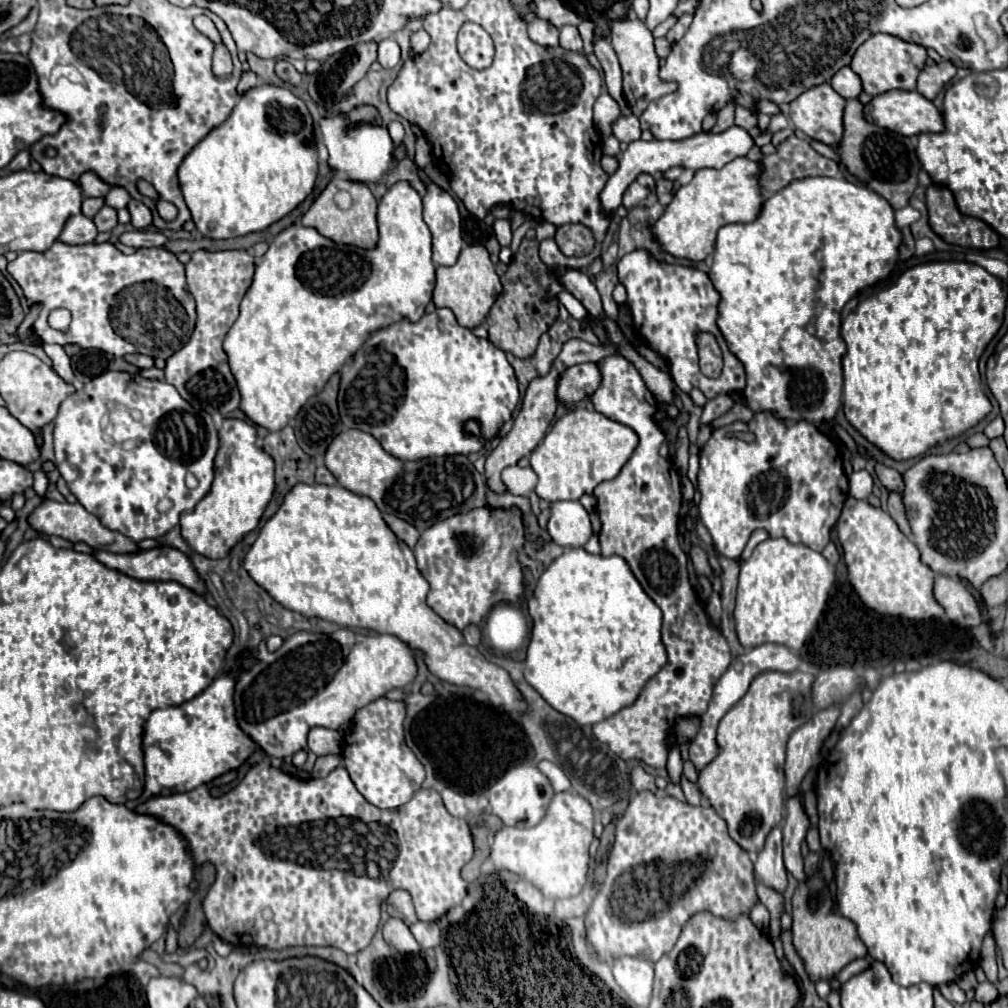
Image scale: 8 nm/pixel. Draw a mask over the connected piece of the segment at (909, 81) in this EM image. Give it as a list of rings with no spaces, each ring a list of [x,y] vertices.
[[[877,33],[877,35],[871,35],[855,51],[853,61],[851,61],[851,69],[859,75],[863,91],[873,97],[873,95],[881,95],[881,93],[891,91],[891,89],[913,91],[915,83],[917,83],[917,75],[925,67],[925,61],[927,61],[925,47],[901,41],[899,37],[893,37],[893,35]]]

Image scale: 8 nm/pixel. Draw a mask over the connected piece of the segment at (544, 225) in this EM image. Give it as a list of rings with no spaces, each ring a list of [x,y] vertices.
[[[541,222],[536,228],[536,236],[538,242],[547,238],[553,238],[556,233],[556,227],[548,222]]]

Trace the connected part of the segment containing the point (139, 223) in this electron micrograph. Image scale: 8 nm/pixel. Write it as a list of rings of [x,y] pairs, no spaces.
[[[131,199],[127,209],[129,209],[129,215],[131,215],[131,225],[135,229],[145,229],[145,227],[151,225],[151,211],[149,211],[147,205],[143,205],[141,201]]]

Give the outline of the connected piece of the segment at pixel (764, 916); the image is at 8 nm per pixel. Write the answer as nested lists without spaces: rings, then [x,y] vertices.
[[[761,903],[753,905],[753,909],[749,911],[749,917],[751,917],[751,921],[753,921],[759,929],[765,929],[765,927],[769,925],[769,911],[767,911]]]

